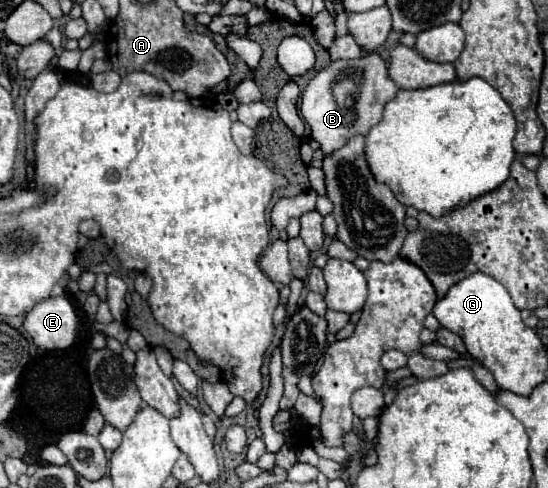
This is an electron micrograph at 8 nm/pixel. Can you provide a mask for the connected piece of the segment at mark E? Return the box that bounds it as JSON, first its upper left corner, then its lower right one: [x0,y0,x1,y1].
[24,297,78,349]

